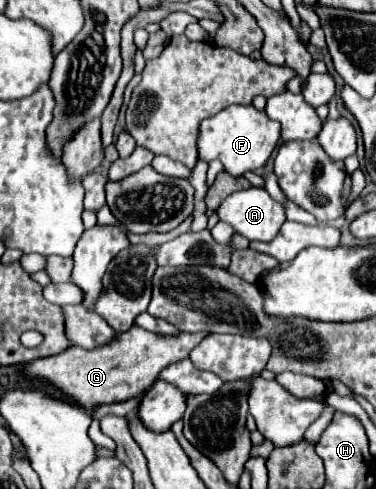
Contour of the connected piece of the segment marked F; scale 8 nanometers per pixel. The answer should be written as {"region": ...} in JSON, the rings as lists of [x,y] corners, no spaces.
{"region":[[[231,105],[227,107],[225,111],[205,119],[199,127],[199,139],[197,139],[197,145],[199,145],[199,159],[203,161],[213,161],[213,159],[219,159],[223,165],[225,165],[225,171],[229,171],[231,175],[243,175],[245,171],[253,171],[257,167],[263,167],[265,161],[271,157],[273,149],[277,147],[281,139],[281,123],[269,119],[263,111],[257,111],[253,105]]]}

